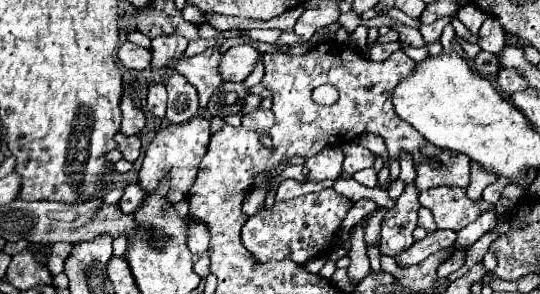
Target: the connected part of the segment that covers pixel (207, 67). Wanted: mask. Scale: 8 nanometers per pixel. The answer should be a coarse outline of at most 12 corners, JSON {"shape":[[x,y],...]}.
{"shape":[[218,47],[168,63],[192,83],[200,107],[222,83]]}

